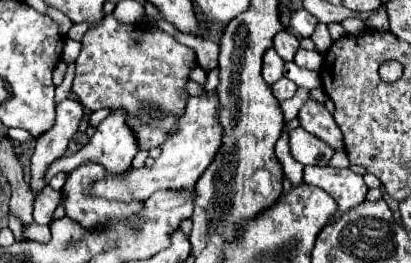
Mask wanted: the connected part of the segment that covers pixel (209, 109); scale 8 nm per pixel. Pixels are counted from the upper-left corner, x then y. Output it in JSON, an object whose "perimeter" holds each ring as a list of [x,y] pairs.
{"perimeter":[[[206,93],[194,97],[190,95],[186,101],[184,113],[176,119],[176,129],[166,137],[162,145],[162,155],[156,159],[152,167],[134,169],[122,177],[108,179],[108,183],[96,183],[96,191],[92,195],[104,195],[104,199],[148,199],[148,195],[160,189],[176,189],[176,191],[192,191],[202,173],[216,159],[222,149],[224,127],[220,123],[220,99],[218,93]]]}

